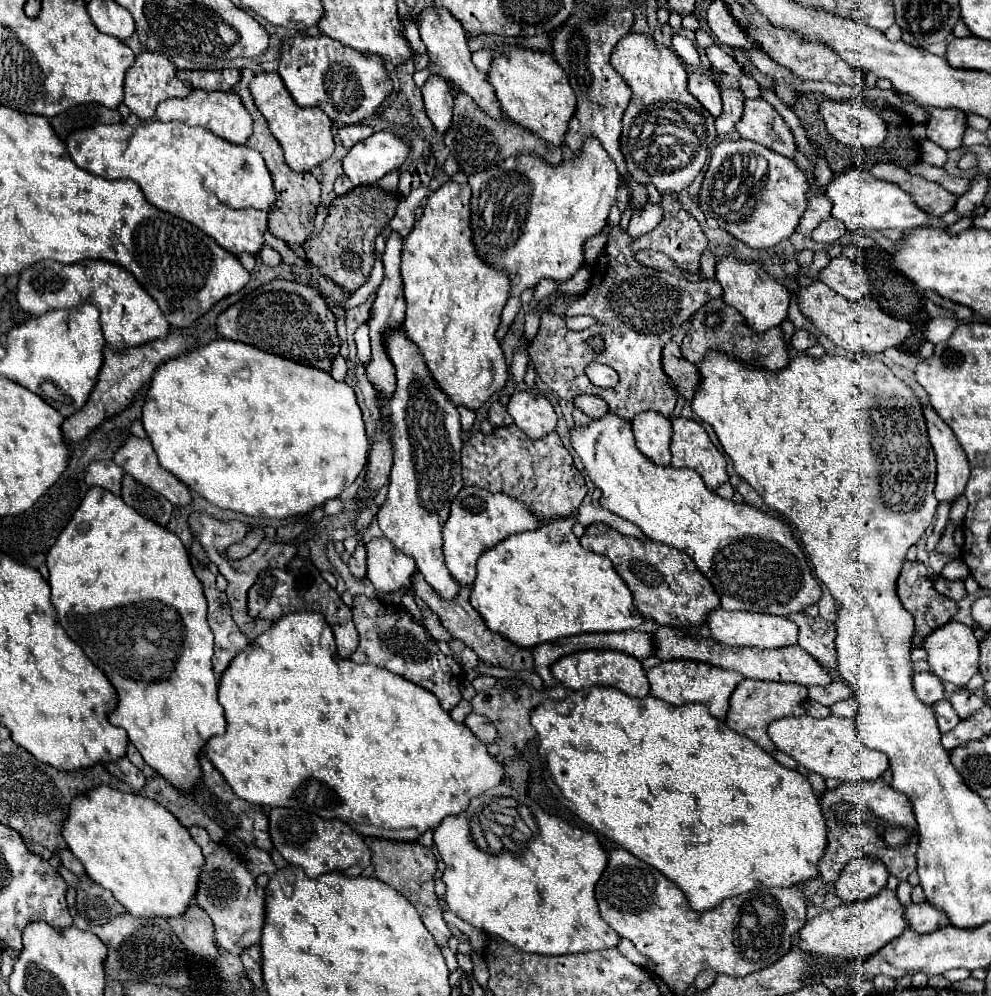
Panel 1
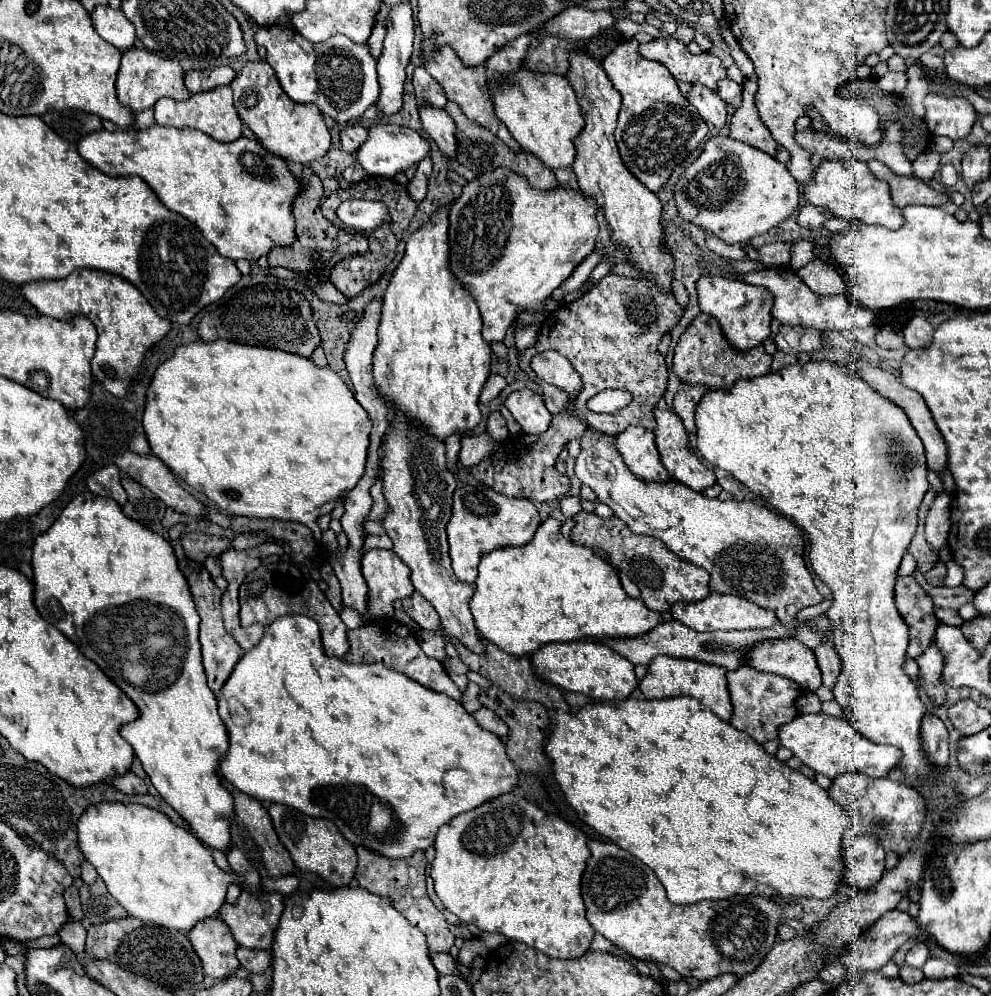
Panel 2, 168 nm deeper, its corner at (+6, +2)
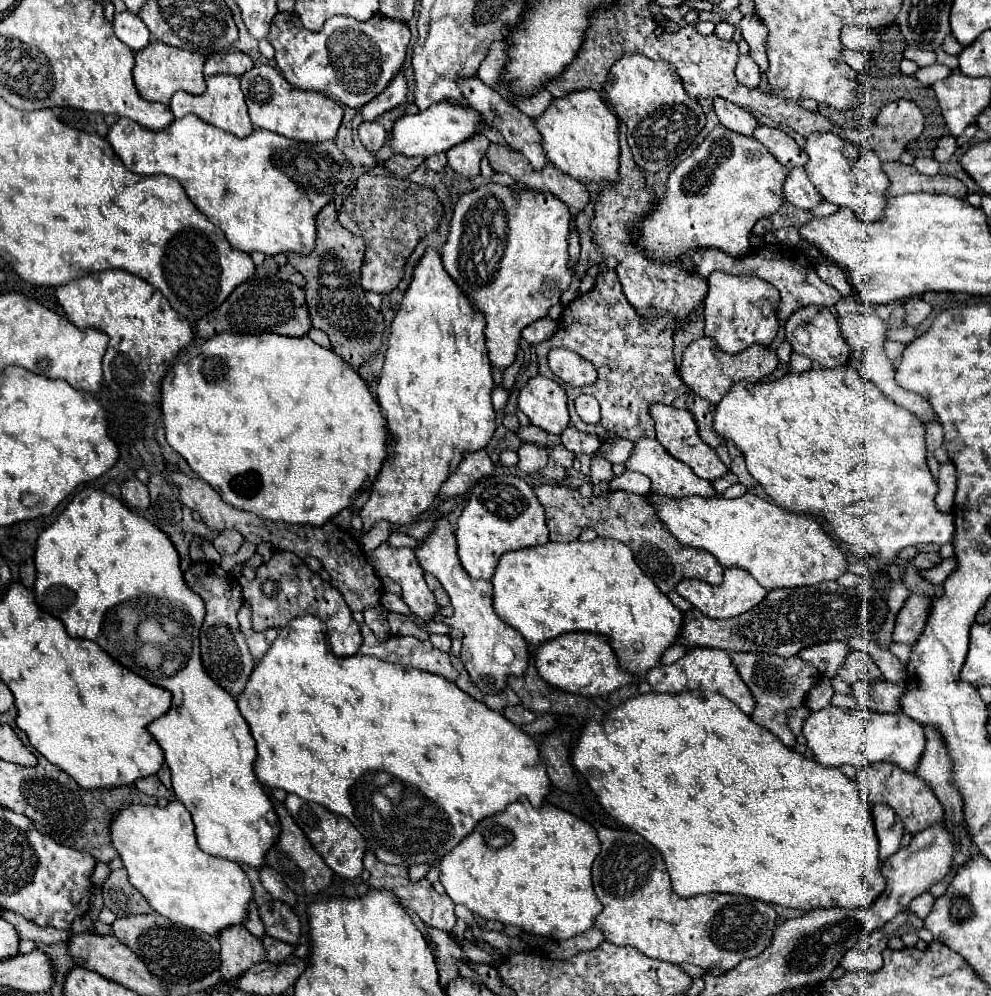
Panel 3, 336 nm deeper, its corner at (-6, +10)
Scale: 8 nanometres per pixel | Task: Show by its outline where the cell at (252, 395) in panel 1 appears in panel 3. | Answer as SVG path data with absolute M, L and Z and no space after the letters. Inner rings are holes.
M221 333L211 337L203 343L199 355L191 355L189 361L175 363L163 379L163 393L161 393L161 413L167 443L189 463L189 467L207 481L223 501L233 505L235 509L243 509L255 513L259 517L283 523L297 523L297 525L325 525L331 517L335 517L341 509L351 505L351 499L361 495L363 491L371 489L377 473L381 471L385 459L389 457L389 427L387 419L381 411L377 397L369 391L369 385L359 377L359 373L345 363L337 353L327 347L317 345L309 337L285 337L277 333L261 333L261 335L233 335Z

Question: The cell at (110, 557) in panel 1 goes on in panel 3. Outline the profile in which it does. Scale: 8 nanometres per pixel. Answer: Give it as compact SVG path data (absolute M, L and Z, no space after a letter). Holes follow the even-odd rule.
M87 487L77 493L57 521L39 535L35 567L35 603L45 613L61 619L71 637L95 641L113 659L119 659L121 665L173 693L169 713L153 721L149 731L165 751L173 791L193 817L199 847L213 857L225 857L239 865L265 867L265 855L279 839L281 825L273 801L255 777L253 765L257 751L247 721L241 717L235 699L213 685L213 681L205 677L205 669L201 669L197 637L205 617L205 605L201 597L189 593L171 539L145 517L121 505L119 499L101 489Z

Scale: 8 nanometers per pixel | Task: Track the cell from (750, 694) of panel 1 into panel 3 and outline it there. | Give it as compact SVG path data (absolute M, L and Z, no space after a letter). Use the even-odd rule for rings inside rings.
M739 651L731 653L729 657L757 701L751 719L757 725L769 729L773 735L777 735L783 741L783 745L793 747L795 735L787 725L787 713L805 703L809 689L819 681L819 671L813 669L813 665L805 663L801 657L779 657L771 653L739 653Z

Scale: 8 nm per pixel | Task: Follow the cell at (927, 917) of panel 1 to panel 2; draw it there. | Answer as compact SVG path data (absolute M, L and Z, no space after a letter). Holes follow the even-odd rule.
M897 909L885 913L881 917L881 921L877 921L873 927L869 927L865 931L865 937L861 935L857 941L853 941L849 947L851 947L851 953L843 957L843 963L851 969L851 971L877 971L881 969L893 955L895 951L905 945L907 941L919 937L921 933L921 927L919 923L915 921L915 917L911 917L909 913L901 913Z

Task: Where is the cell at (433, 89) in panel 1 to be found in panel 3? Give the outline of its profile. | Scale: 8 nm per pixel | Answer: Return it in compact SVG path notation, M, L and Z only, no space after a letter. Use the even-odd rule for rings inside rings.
M477 135L475 139L449 149L447 153L449 167L465 179L475 179L479 175L479 163L487 147L489 147L489 139L485 135Z

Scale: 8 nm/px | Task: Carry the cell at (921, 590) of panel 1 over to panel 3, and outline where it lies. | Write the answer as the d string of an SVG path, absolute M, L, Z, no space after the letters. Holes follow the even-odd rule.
M911 593L901 611L897 613L895 629L893 629L893 641L895 643L907 643L913 645L917 637L921 635L925 627L925 617L929 613L931 599L925 599L921 595Z

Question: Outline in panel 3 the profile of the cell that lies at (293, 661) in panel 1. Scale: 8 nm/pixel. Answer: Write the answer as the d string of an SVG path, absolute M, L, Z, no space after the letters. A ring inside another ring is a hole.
M313 615L295 617L279 631L279 637L273 643L273 649L269 649L269 653L253 669L253 673L249 677L249 685L247 685L245 693L241 693L241 697L237 699L237 705L239 705L241 715L249 723L251 735L257 741L257 761L255 761L257 779L265 787L285 789L287 793L295 793L301 799L315 801L315 803L323 805L331 813L347 817L353 823L353 827L363 835L363 839L367 841L367 847L383 863L403 865L403 867L413 867L419 863L437 863L447 853L451 853L473 831L473 827L481 819L501 813L509 803L513 803L521 797L527 797L533 807L541 807L545 803L549 789L551 789L551 781L547 777L545 763L541 761L541 755L539 755L539 745L525 731L521 731L521 727L513 725L509 719L505 719L501 713L489 709L485 703L475 701L471 695L467 695L455 683L447 681L441 675L431 675L431 673L409 669L403 665L393 665L393 663L387 663L387 661L381 661L375 657L367 657L367 655L337 659L327 647L325 623L321 623ZM373 805L379 809L381 815L373 815ZM389 813L397 821L399 831L389 831Z

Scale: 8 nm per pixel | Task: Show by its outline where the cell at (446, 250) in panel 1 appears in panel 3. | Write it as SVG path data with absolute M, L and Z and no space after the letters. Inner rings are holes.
M429 249L415 267L413 281L403 295L401 309L391 325L385 365L377 383L377 399L391 429L391 455L371 487L369 501L359 511L363 527L354 533L356 538L361 538L383 519L395 527L415 523L419 515L435 503L441 485L447 481L449 473L457 469L463 455L469 451L481 451L491 441L495 431L495 411L491 405L493 379L483 329L485 321L469 309L469 301L461 297L461 291L453 285L449 273L445 273L439 253Z

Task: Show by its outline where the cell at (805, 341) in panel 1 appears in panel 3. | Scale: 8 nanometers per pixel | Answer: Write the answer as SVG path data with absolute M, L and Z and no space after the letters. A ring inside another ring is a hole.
M803 307L795 311L787 321L785 321L785 339L791 343L793 353L805 355L811 361L817 361L823 369L831 367L841 367L847 365L849 359L849 345L841 337L841 329L837 329L837 319L835 315L825 309L825 307Z

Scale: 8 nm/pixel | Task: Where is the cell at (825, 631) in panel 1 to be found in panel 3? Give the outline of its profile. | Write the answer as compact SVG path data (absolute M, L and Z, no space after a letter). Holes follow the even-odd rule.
M853 649L849 653L849 657L845 659L845 665L841 665L841 669L839 669L839 675L849 685L853 685L855 681L867 681L871 685L883 681L883 675L881 675L879 667L875 665L875 661L867 653L857 651L857 649Z

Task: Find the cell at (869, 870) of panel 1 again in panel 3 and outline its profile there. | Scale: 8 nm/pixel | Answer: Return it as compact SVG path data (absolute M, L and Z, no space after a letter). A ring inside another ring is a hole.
M875 805L873 807L873 819L877 827L877 837L879 837L879 853L881 861L891 857L893 853L899 851L899 843L903 837L903 823L897 817L897 813L889 805Z

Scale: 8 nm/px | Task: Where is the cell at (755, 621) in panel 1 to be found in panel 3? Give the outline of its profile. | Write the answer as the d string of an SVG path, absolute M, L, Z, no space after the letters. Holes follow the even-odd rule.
M729 567L725 569L725 577L723 577L723 583L721 585L709 585L705 581L699 581L699 579L683 579L675 591L687 599L693 607L697 607L701 613L713 617L713 619L727 619L727 617L737 617L745 611L751 611L755 605L759 605L765 595L767 595L767 589L761 587L749 573L741 571L739 567Z

